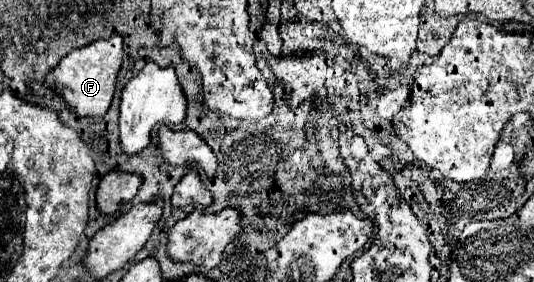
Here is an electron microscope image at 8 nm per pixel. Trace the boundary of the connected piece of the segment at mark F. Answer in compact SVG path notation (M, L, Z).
M112 35L106 41L94 41L86 47L70 51L62 61L44 77L44 85L54 89L56 93L62 95L62 99L70 105L70 109L78 117L102 117L114 95L116 87L116 75L122 63L122 37Z

